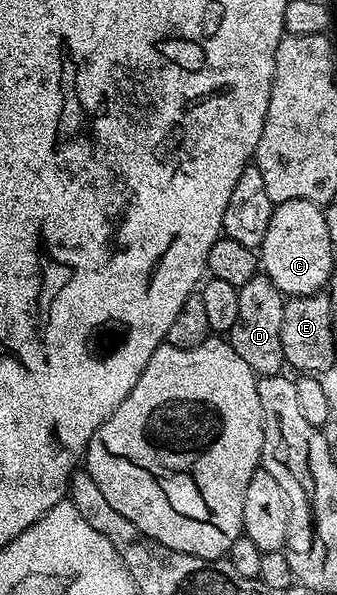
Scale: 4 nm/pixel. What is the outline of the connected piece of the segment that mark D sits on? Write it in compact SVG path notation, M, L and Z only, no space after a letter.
M263 275L250 279L250 283L239 286L238 323L226 334L228 344L250 363L250 367L260 377L274 377L285 368L284 348L282 347L282 315L284 314L285 294L272 280Z

